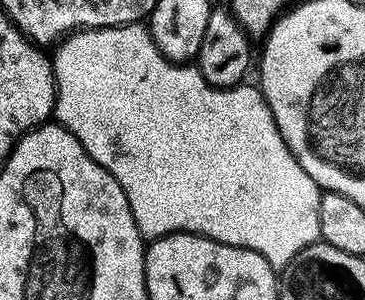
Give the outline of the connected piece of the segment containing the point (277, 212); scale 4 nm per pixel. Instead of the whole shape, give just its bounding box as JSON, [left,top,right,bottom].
[53,24,324,272]

